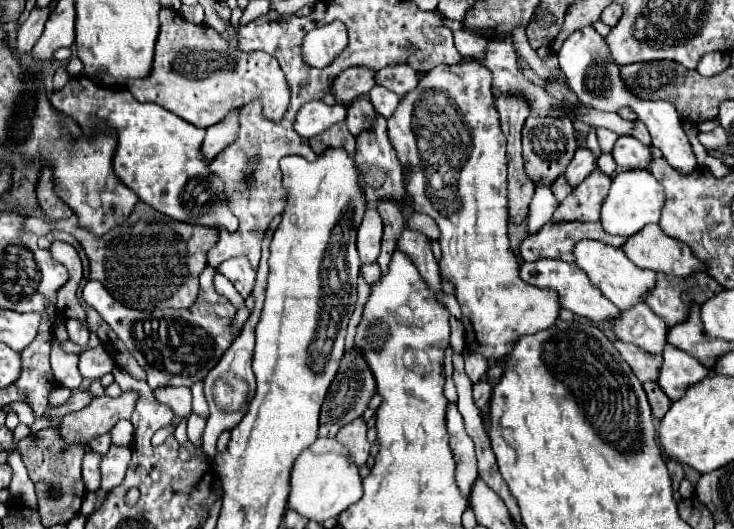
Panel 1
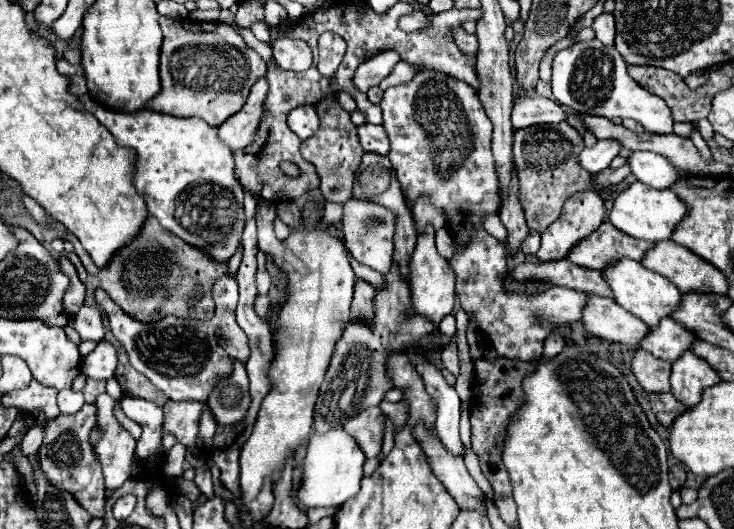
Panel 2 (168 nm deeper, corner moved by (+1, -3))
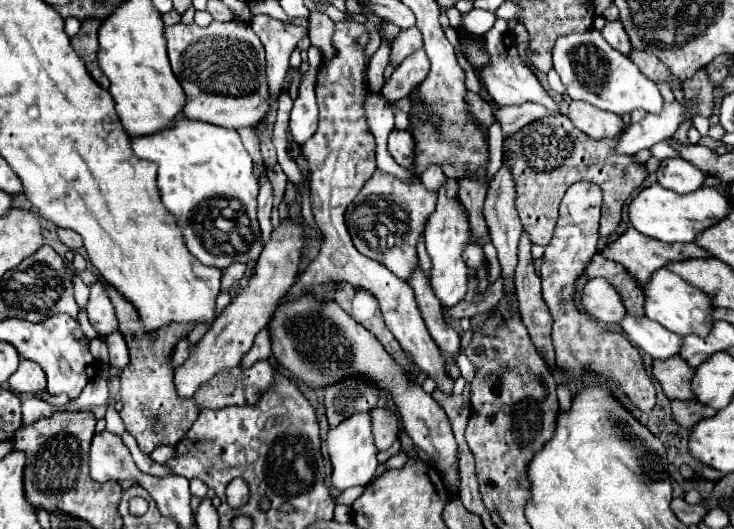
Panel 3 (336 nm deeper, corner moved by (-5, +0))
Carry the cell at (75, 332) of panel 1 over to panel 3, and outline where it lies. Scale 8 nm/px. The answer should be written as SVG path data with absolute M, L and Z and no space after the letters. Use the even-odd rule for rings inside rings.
M101 280L91 286L91 296L89 296L89 304L87 304L87 314L89 314L91 326L99 332L101 338L105 338L107 334L111 334L111 332L117 328L115 308L113 308L111 298L107 296L105 284L103 284Z

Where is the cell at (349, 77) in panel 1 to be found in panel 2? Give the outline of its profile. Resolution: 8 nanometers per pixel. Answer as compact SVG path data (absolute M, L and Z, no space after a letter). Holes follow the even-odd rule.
M383 51L367 61L361 63L361 67L357 67L355 75L353 75L353 85L361 91L367 93L369 87L379 85L397 65L399 55L395 51Z

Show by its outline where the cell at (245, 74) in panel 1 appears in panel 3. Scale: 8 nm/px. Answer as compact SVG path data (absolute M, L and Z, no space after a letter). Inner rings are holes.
M211 22L207 28L175 24L165 28L165 40L171 68L187 94L185 118L233 130L255 126L265 118L269 112L265 52L249 22Z

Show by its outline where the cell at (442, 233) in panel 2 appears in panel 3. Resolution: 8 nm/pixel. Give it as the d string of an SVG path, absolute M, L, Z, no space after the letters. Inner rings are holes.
M469 244L469 246L465 248L465 252L463 252L463 260L465 260L465 264L467 264L469 268L479 270L479 268L483 266L483 262L485 262L483 248L481 248L479 244Z

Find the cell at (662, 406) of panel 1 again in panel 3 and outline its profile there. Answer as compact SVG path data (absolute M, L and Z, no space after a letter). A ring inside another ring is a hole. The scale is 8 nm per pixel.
M673 400L671 402L671 410L673 410L673 416L679 422L679 426L685 426L685 428L691 428L699 420L711 418L711 416L717 414L717 410L707 408L705 404L699 404L697 400L685 400L685 402Z

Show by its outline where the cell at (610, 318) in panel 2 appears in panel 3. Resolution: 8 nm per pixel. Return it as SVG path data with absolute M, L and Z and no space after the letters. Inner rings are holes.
M627 314L621 322L621 328L633 346L641 348L643 352L647 352L649 356L653 356L657 360L667 360L671 356L679 356L683 338L669 332L667 328L663 328L657 322L647 320L647 316L637 318L637 316Z

